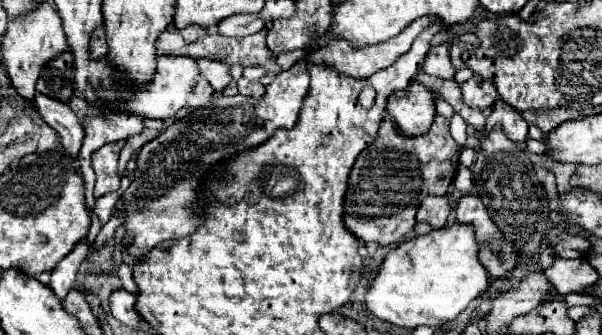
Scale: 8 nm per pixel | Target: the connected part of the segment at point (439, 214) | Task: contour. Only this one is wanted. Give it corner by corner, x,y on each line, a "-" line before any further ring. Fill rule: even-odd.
427,196
419,210
417,210
417,222
427,222
431,228
441,228
447,224
447,218
451,214
451,206
445,196

